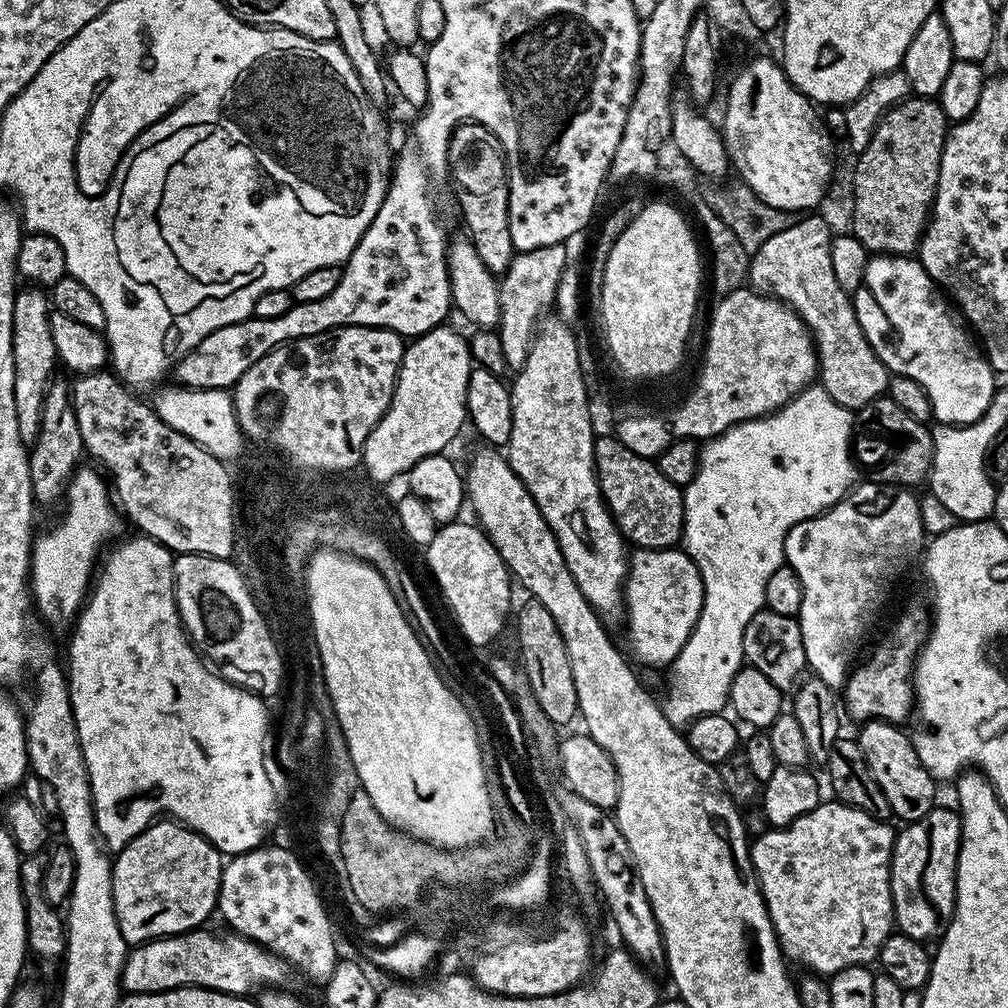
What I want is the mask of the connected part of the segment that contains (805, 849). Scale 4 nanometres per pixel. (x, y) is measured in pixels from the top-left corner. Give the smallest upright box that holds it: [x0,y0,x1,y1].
[750,802,897,978]

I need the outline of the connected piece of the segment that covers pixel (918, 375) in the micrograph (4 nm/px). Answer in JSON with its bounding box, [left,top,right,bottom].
[854,255,998,425]

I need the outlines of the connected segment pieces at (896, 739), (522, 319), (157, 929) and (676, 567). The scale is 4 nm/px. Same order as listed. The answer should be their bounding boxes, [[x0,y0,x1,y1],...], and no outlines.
[[858,720,938,822],[498,244,565,370],[112,818,225,946],[624,547,704,665]]

